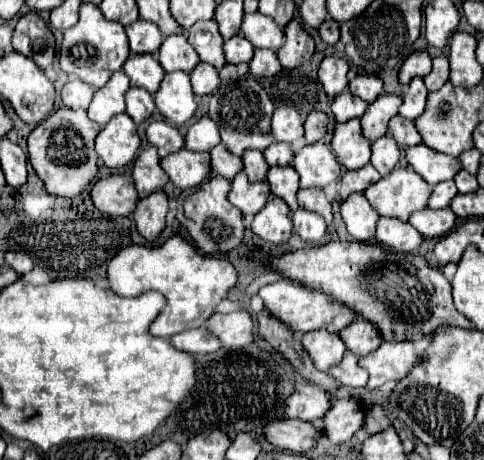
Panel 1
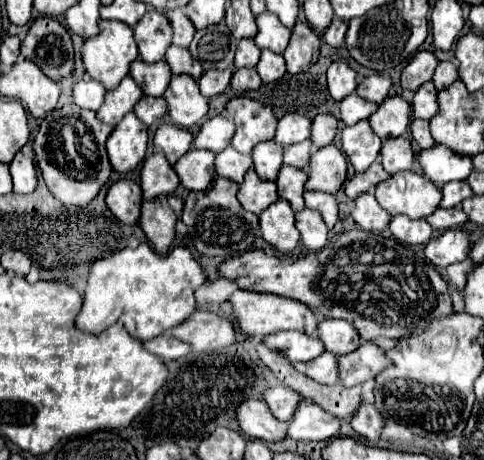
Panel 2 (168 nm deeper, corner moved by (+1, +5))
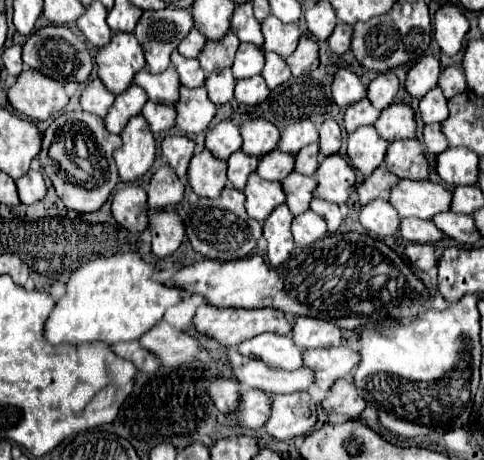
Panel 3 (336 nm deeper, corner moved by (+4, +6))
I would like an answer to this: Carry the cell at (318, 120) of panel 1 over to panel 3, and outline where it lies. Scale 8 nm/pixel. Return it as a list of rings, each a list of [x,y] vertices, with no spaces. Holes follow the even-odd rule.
[[[326,119],[322,125],[320,125],[320,155],[326,157],[326,155],[332,155],[332,153],[338,153],[340,149],[340,127],[334,119]]]

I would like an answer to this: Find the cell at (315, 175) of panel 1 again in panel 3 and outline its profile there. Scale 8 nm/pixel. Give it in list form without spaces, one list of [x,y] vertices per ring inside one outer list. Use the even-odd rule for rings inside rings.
[[[338,153],[336,155],[328,155],[318,171],[316,171],[316,189],[314,189],[314,197],[326,199],[330,203],[342,205],[348,199],[350,189],[354,187],[356,175],[354,169],[350,167],[350,163],[346,159],[342,159]]]

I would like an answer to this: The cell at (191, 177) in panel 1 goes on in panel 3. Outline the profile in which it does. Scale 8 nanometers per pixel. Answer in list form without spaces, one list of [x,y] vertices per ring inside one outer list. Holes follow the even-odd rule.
[[[206,149],[194,153],[188,167],[188,183],[192,191],[200,197],[218,197],[220,189],[226,185],[226,161],[212,157]]]

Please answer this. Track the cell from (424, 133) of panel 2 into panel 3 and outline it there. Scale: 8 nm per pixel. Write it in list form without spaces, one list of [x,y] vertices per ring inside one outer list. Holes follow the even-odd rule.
[[[440,123],[424,125],[424,145],[432,155],[442,153],[448,147],[448,143],[444,141],[444,135],[440,133]]]

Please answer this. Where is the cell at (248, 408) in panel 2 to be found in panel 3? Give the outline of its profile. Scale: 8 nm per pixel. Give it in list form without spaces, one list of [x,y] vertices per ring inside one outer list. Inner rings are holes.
[[[212,379],[208,393],[224,415],[232,415],[240,405],[240,385],[232,379]]]

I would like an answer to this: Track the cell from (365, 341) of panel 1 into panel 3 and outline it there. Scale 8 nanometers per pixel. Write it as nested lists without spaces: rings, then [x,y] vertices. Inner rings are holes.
[[[298,317],[294,321],[292,339],[302,349],[318,349],[318,347],[338,347],[342,345],[344,331],[330,321],[316,317]]]

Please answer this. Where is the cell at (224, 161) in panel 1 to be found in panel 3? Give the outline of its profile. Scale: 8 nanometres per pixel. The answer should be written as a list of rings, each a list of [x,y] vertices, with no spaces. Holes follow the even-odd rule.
[[[242,151],[232,153],[232,155],[228,157],[228,171],[226,171],[228,181],[230,181],[236,189],[244,189],[246,179],[248,179],[248,175],[256,169],[256,165],[258,165],[258,159],[256,159],[256,157],[250,157],[250,155],[242,153]]]

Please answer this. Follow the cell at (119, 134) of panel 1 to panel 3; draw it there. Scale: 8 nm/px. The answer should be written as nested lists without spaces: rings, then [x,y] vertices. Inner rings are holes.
[[[142,115],[130,117],[128,125],[120,133],[122,145],[114,151],[114,161],[118,167],[120,181],[138,181],[154,163],[156,143]]]

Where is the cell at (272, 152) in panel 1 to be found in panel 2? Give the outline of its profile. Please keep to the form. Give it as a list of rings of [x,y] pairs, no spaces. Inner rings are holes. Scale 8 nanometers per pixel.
[[[305,140],[305,142],[299,142],[299,144],[293,144],[293,146],[287,146],[285,148],[285,154],[283,154],[283,160],[285,164],[291,164],[295,168],[301,168],[305,170],[307,168],[307,162],[311,158],[311,140]]]

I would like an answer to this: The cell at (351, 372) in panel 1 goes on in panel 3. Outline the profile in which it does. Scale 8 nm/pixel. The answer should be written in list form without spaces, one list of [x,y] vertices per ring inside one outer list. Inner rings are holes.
[[[228,349],[228,359],[234,377],[252,389],[264,389],[266,393],[294,393],[308,391],[314,385],[314,371],[310,367],[300,367],[296,371],[272,369],[260,359],[250,359],[234,349]]]

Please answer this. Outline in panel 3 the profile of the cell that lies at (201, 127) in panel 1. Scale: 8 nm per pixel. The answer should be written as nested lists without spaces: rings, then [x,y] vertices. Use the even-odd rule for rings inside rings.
[[[232,121],[216,123],[206,135],[206,149],[218,159],[228,159],[234,151],[240,149],[238,127]]]

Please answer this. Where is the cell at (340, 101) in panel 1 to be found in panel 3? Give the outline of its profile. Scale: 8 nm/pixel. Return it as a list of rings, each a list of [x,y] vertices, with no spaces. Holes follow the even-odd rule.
[[[360,99],[352,105],[348,105],[348,109],[344,113],[344,127],[348,133],[352,133],[360,125],[372,125],[378,115],[380,115],[380,111],[374,109],[368,99]]]

